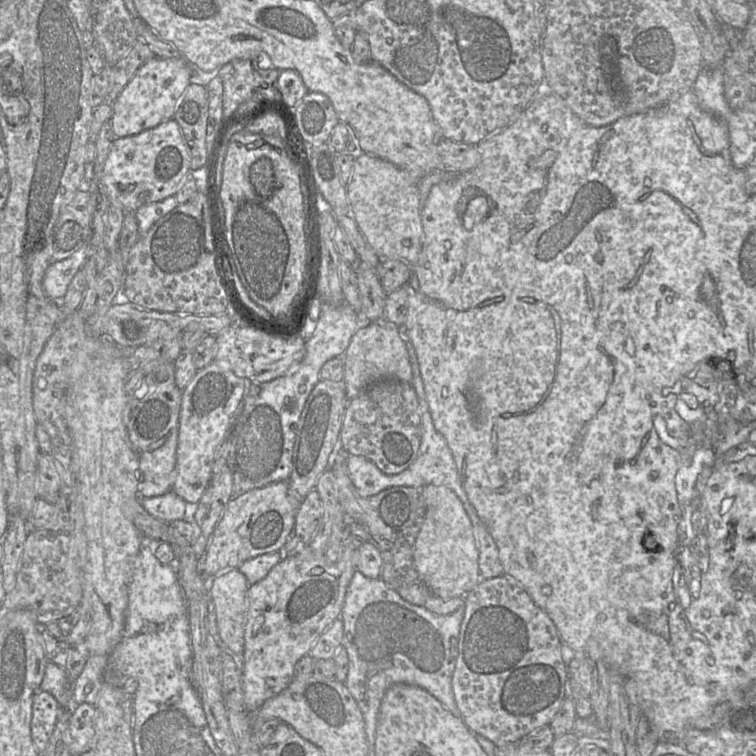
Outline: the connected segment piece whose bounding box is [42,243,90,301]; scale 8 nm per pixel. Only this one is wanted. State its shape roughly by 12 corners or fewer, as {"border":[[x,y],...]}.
{"border":[[90,243],[70,257],[52,262],[42,287],[48,298],[61,301],[83,267]]}

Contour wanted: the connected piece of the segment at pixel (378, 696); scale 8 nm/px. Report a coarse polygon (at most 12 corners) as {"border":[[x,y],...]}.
{"border":[[354,572],[345,684],[376,740],[384,694],[425,690],[459,716],[463,606],[438,615]]}

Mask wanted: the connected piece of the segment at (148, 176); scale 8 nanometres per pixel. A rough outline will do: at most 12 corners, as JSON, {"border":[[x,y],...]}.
{"border":[[170,119],[116,139],[109,205],[135,212],[174,196],[190,170]]}

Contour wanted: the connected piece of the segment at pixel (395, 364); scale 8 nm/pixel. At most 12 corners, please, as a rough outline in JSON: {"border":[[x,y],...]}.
{"border":[[365,321],[343,354],[349,399],[382,379],[412,383],[402,328]]}

